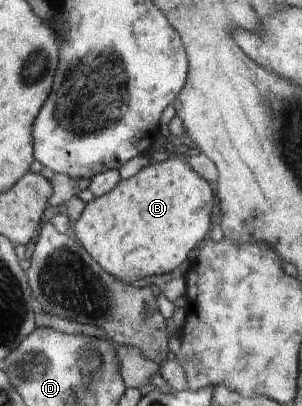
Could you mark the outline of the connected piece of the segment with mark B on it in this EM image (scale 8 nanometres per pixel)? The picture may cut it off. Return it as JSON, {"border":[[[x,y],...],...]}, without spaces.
{"border":[[[170,157],[162,163],[148,163],[134,177],[86,203],[72,227],[78,242],[104,271],[130,284],[142,277],[170,273],[186,261],[188,253],[206,237],[212,209],[210,185],[192,171],[186,159]]]}

